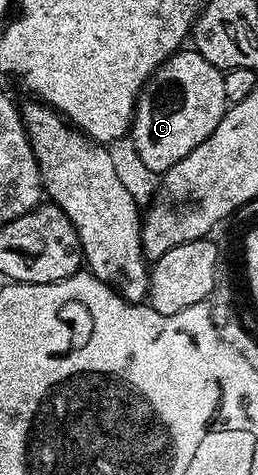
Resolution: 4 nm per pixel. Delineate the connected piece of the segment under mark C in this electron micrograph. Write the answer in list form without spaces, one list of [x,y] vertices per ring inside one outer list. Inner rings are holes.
[[[183,47],[174,53],[169,59],[165,59],[156,67],[155,72],[145,84],[143,90],[135,98],[135,113],[131,116],[129,141],[135,144],[135,153],[139,161],[147,169],[152,169],[156,175],[166,173],[169,167],[173,167],[193,147],[205,143],[209,135],[213,135],[213,127],[221,123],[229,104],[225,95],[224,70],[218,69],[209,59],[205,59],[194,48]]]

